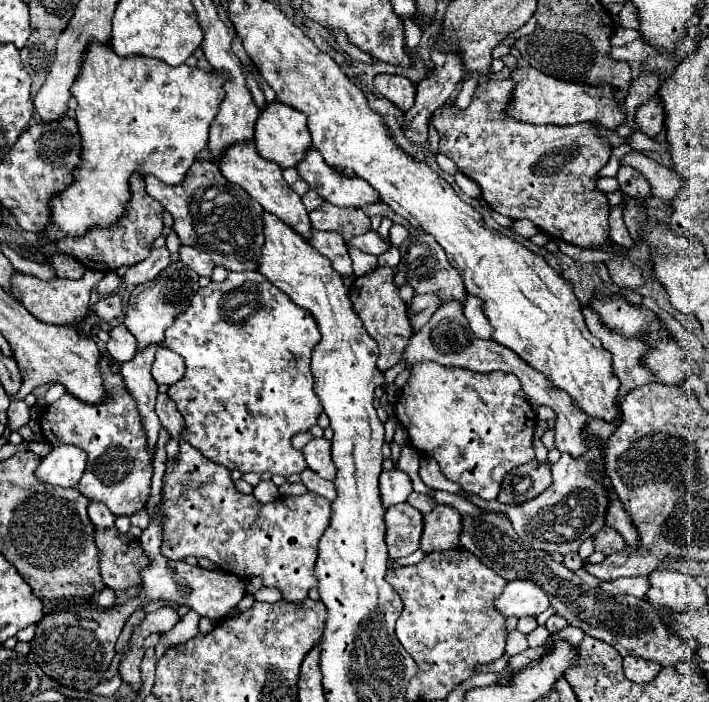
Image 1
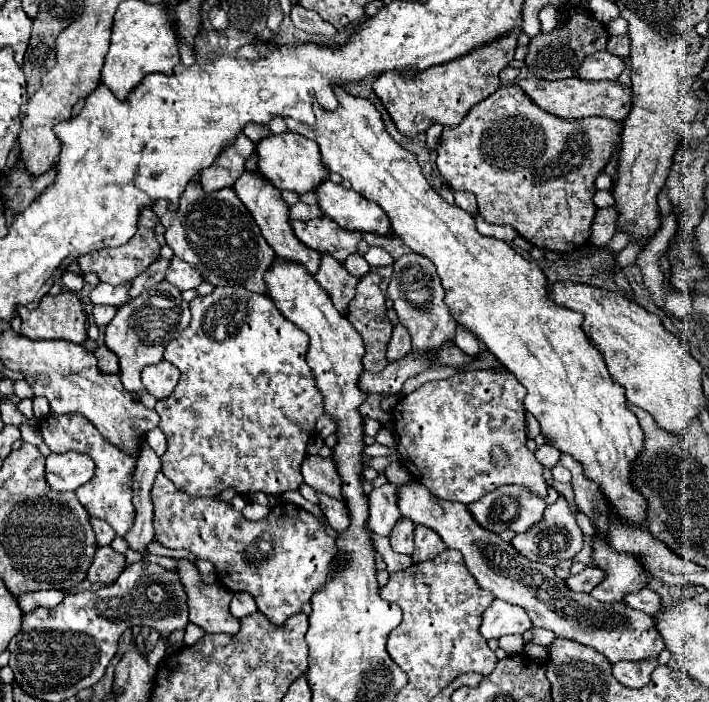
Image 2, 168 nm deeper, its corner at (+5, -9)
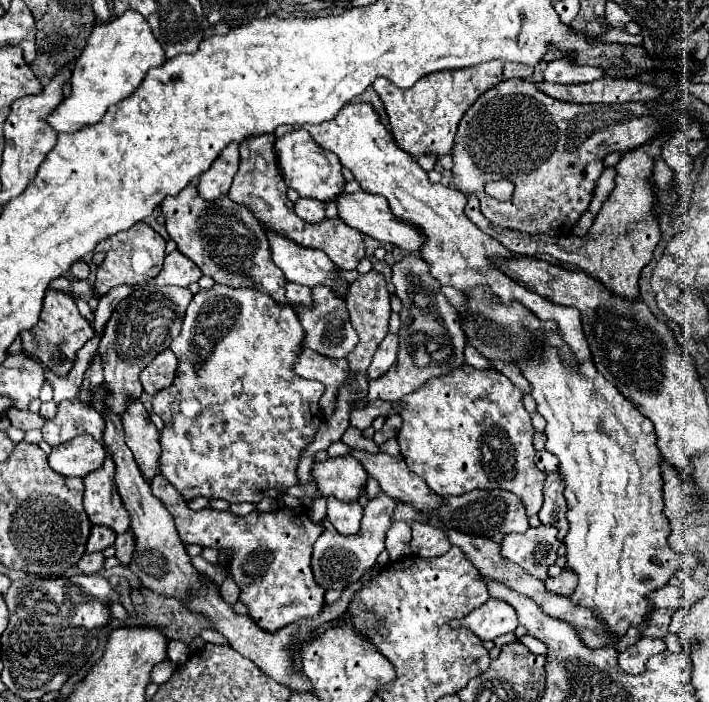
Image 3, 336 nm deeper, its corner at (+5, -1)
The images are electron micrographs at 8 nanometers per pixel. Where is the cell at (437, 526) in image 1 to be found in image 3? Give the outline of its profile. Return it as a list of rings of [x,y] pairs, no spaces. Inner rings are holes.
[[[412,523],[410,547],[412,547],[412,553],[418,557],[438,557],[448,551],[450,541],[442,529],[436,529],[432,525]]]

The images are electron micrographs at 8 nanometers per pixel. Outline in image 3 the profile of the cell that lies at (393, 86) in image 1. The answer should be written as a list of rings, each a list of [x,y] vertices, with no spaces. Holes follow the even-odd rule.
[[[482,63],[482,67],[470,67],[470,71],[442,71],[438,75],[426,75],[414,87],[402,91],[394,87],[388,79],[376,79],[374,91],[380,95],[390,127],[392,137],[406,153],[412,157],[422,155],[436,155],[438,159],[452,153],[454,135],[458,123],[466,109],[490,87],[502,81],[502,67],[504,63]]]

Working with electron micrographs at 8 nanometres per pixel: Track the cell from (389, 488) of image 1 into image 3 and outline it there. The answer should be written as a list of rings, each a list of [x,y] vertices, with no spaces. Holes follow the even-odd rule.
[[[380,493],[376,499],[368,501],[364,507],[362,527],[356,535],[336,535],[336,529],[330,523],[324,523],[324,533],[316,539],[312,547],[312,573],[320,587],[324,589],[344,589],[348,583],[354,583],[362,577],[362,573],[370,571],[376,563],[380,551],[384,551],[384,535],[390,527],[390,511],[394,509],[394,499],[386,493]]]

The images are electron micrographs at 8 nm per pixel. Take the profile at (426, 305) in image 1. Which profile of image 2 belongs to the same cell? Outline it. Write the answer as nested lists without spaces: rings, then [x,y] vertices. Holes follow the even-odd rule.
[[[398,323],[398,325],[394,327],[392,341],[390,341],[390,347],[388,347],[388,355],[386,355],[388,361],[396,361],[396,359],[404,357],[404,355],[410,351],[410,347],[412,347],[410,333],[408,333],[408,329],[406,329],[402,323]]]

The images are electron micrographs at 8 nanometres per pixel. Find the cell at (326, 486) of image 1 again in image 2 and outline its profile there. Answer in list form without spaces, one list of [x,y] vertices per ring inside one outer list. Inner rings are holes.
[[[318,493],[318,507],[322,509],[322,513],[326,515],[328,523],[330,523],[338,533],[344,531],[344,529],[350,525],[348,511],[346,511],[342,499],[334,499],[334,497],[328,497],[328,495],[324,495],[324,493]]]

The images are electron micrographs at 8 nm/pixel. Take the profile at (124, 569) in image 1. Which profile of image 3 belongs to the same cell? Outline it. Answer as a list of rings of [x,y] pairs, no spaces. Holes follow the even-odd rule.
[[[102,553],[84,555],[84,557],[78,561],[78,569],[80,569],[84,575],[100,573],[100,571],[102,571],[102,565],[104,565],[104,555],[102,555]]]

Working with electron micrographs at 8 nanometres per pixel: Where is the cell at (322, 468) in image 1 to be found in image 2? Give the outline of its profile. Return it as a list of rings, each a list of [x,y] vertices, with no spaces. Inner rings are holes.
[[[310,455],[304,459],[302,463],[302,475],[304,475],[304,483],[310,485],[316,491],[322,491],[330,497],[340,499],[340,477],[336,473],[336,467],[332,463],[332,459],[324,459],[320,455]]]

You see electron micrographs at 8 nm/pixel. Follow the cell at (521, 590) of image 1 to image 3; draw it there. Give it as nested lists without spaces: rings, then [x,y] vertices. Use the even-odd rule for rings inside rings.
[[[488,599],[482,607],[474,609],[462,619],[462,625],[468,627],[478,639],[494,641],[496,637],[510,633],[518,627],[514,609],[500,599]]]

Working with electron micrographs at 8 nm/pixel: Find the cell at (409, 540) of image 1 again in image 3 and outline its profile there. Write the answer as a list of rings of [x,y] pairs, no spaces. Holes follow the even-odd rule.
[[[392,523],[386,531],[386,551],[390,553],[390,561],[398,561],[410,555],[410,525],[408,523]]]

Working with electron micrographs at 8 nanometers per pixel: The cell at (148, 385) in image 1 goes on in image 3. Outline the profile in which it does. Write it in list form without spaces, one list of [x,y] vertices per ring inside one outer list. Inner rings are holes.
[[[122,533],[122,535],[116,535],[116,559],[120,561],[120,565],[128,565],[130,559],[132,559],[132,551],[134,551],[134,537],[128,533]]]

